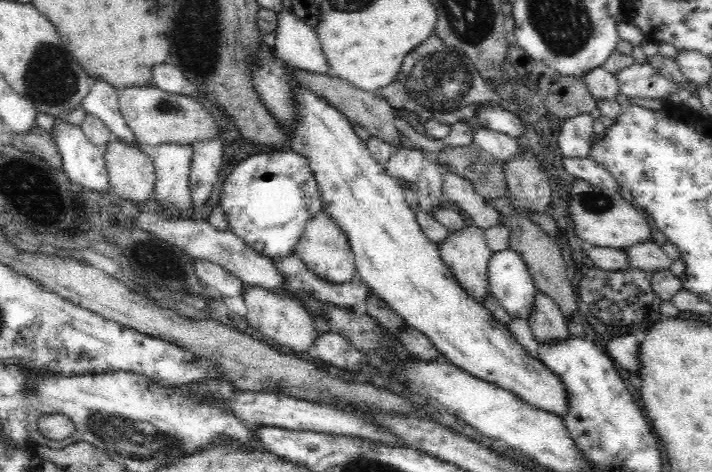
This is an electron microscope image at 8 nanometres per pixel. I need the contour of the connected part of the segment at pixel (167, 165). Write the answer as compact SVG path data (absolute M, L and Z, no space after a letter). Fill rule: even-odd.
M164 144L158 146L154 166L156 166L156 200L172 206L180 214L192 206L192 192L188 184L188 172L192 164L192 146Z

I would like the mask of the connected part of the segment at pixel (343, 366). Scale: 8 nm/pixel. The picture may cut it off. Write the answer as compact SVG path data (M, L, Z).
M324 332L314 342L314 360L326 364L328 368L334 366L338 370L348 370L350 374L358 374L360 366L364 364L360 352L340 334Z

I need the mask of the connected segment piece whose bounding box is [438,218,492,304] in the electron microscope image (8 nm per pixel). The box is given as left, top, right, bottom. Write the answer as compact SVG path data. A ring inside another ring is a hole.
M468 218L466 228L460 232L450 232L442 244L438 244L438 252L442 256L444 266L454 274L454 278L460 282L460 288L472 296L476 302L484 304L484 298L488 296L488 262L492 258L492 252L486 244L486 232L476 228L476 224Z

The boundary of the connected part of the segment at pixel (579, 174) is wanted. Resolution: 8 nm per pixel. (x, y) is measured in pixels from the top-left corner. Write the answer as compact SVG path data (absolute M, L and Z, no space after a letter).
M564 158L562 164L564 164L564 170L578 180L586 180L594 186L608 188L614 192L622 192L622 186L618 184L618 180L592 158Z

